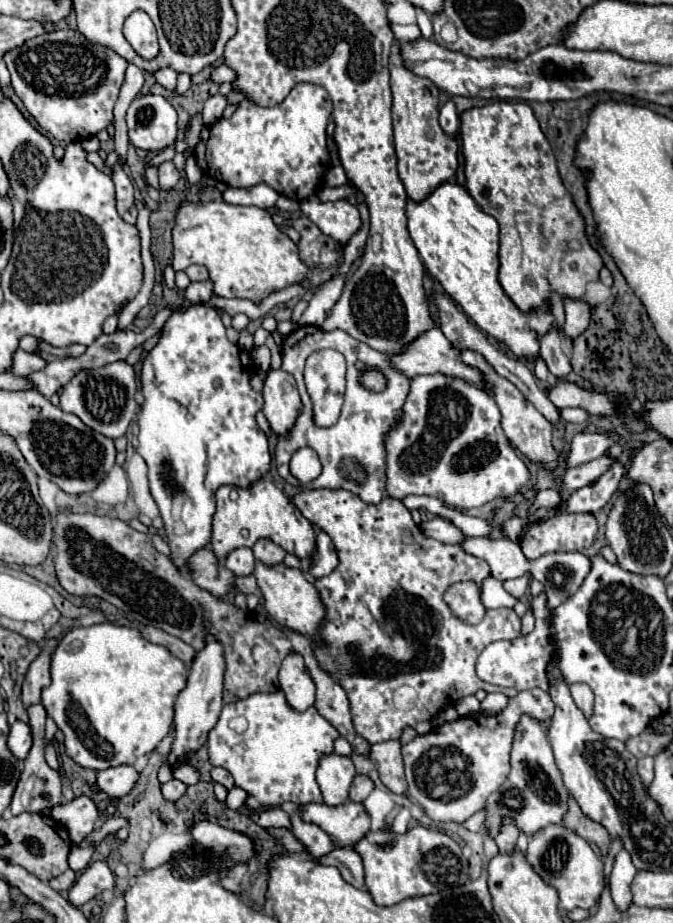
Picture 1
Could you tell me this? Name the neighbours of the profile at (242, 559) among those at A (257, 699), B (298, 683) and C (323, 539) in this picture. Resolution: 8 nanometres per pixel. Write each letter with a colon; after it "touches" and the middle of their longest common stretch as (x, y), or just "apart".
A: apart
B: apart
C: apart

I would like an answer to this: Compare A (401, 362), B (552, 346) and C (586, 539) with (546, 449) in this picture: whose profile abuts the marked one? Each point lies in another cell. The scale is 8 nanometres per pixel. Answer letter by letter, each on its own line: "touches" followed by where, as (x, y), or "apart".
A: touches (477, 368)
B: apart
C: apart

